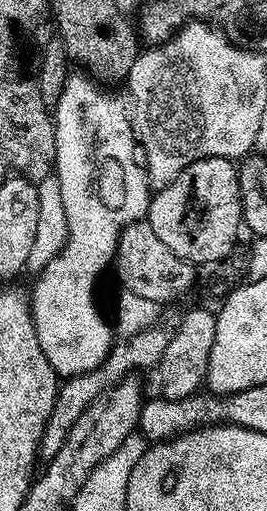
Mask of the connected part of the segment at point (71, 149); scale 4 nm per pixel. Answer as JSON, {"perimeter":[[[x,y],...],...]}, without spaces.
{"perimeter":[[[71,72],[52,109],[56,135],[54,173],[64,199],[64,215],[68,215],[68,239],[58,255],[37,274],[38,282],[34,290],[29,290],[28,296],[37,338],[40,339],[40,351],[44,351],[44,359],[48,359],[54,372],[64,379],[100,367],[110,353],[110,346],[115,344],[115,330],[98,310],[94,292],[98,289],[102,272],[111,268],[122,230],[134,221],[143,220],[150,211],[150,180],[146,178],[143,162],[136,152],[134,126],[130,124],[127,106],[123,98],[121,101],[113,97],[106,89],[109,88],[100,87],[99,82],[85,72]]]}

